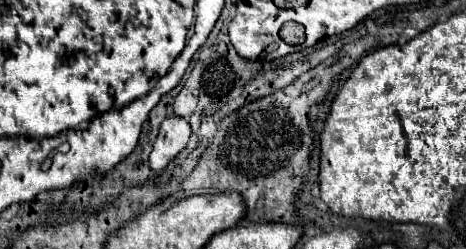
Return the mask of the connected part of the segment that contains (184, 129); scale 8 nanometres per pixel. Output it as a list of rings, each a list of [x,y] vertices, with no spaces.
[[[170,116],[160,124],[158,138],[154,142],[154,150],[150,154],[150,168],[154,172],[162,172],[166,164],[186,148],[190,138],[190,124],[182,116]]]

